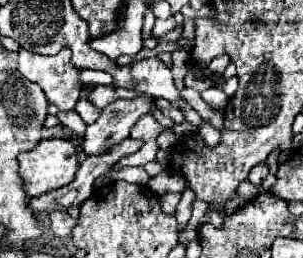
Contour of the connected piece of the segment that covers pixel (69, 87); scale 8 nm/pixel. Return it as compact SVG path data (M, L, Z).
M67 47L51 57L37 55L27 49L19 49L17 55L17 71L25 79L37 83L49 103L53 103L59 111L75 109L83 87L79 81L81 69L71 63L71 53Z

